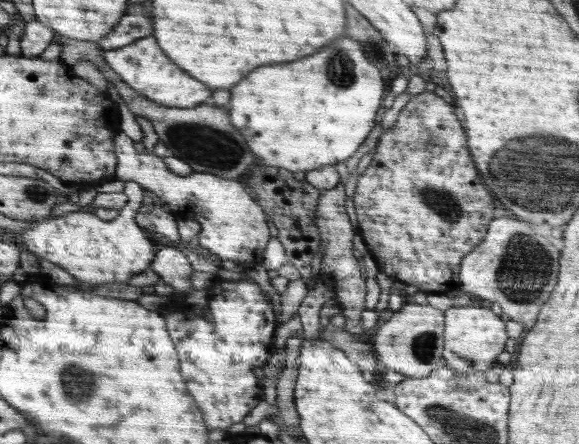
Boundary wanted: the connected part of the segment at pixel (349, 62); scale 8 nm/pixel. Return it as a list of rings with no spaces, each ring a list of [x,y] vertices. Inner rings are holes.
[[[342,37],[330,47],[322,47],[318,55],[298,59],[294,63],[282,63],[278,67],[260,67],[234,87],[230,99],[230,109],[234,115],[234,127],[250,139],[250,151],[258,155],[256,163],[276,165],[291,171],[316,170],[320,166],[334,166],[338,161],[346,161],[368,137],[376,111],[380,109],[384,83],[378,69],[368,60],[362,44],[356,39]]]

